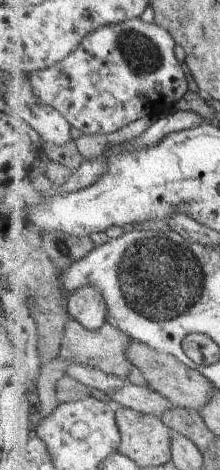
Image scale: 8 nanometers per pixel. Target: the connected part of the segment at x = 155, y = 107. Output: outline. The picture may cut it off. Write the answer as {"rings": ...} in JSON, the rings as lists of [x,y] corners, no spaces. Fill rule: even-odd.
{"rings":[[[141,19],[127,20],[120,24],[100,27],[99,30],[87,35],[84,41],[81,42],[81,45],[68,58],[56,63],[49,69],[31,73],[30,79],[34,92],[40,97],[40,102],[57,108],[62,115],[68,119],[69,123],[71,123],[73,127],[80,129],[83,134],[110,134],[113,133],[113,131],[117,131],[117,129],[121,129],[121,127],[125,127],[125,125],[129,125],[129,123],[133,123],[133,121],[137,121],[137,119],[141,119],[141,117],[149,116],[153,121],[157,120],[157,117],[165,115],[169,107],[173,107],[175,103],[181,101],[181,97],[187,95],[189,83],[187,83],[187,77],[185,77],[185,73],[183,73],[181,63],[179,63],[177,57],[175,57],[175,51],[173,51],[175,45],[176,41],[171,33],[157,25],[155,21],[146,23],[145,21],[141,21]]]}

